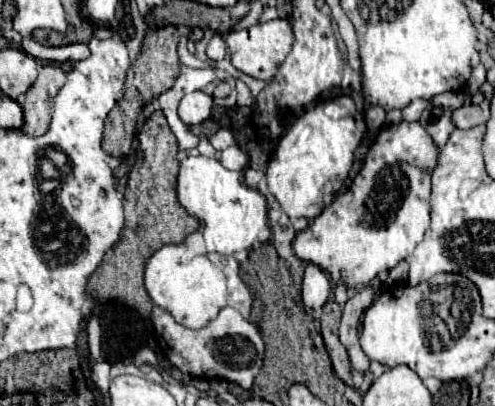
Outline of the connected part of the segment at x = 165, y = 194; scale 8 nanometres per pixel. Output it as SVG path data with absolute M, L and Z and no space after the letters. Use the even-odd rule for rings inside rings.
M161 112L153 114L141 134L137 160L129 172L125 190L125 228L121 240L105 254L101 266L87 282L87 294L99 302L119 300L125 306L149 316L153 304L143 286L145 262L165 244L181 244L191 232L199 228L199 220L187 214L177 200L177 140L173 138Z

